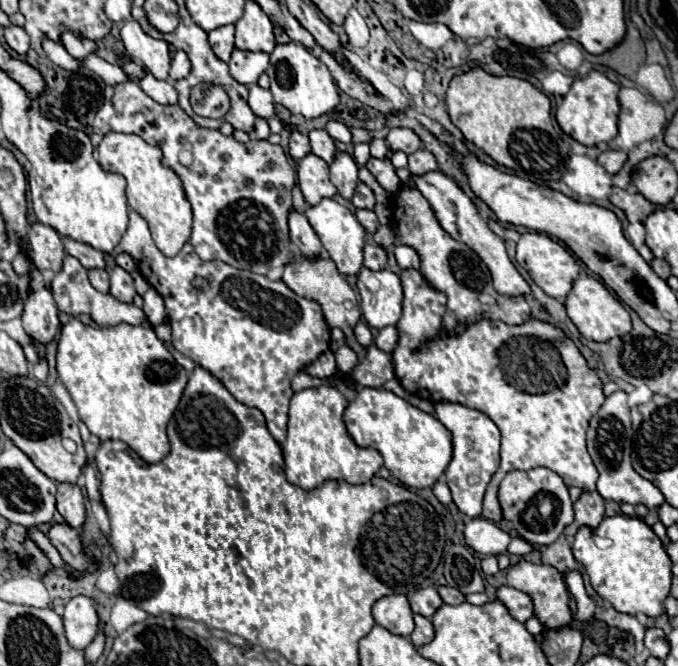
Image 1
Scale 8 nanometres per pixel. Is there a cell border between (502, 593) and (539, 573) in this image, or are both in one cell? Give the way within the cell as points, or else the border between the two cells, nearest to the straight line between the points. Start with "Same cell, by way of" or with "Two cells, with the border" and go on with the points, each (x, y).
Two cells, with the border (505, 583), (517, 590), (521, 590), (521, 592), (525, 592), (525, 594), (528, 594), (533, 599), (535, 615)

